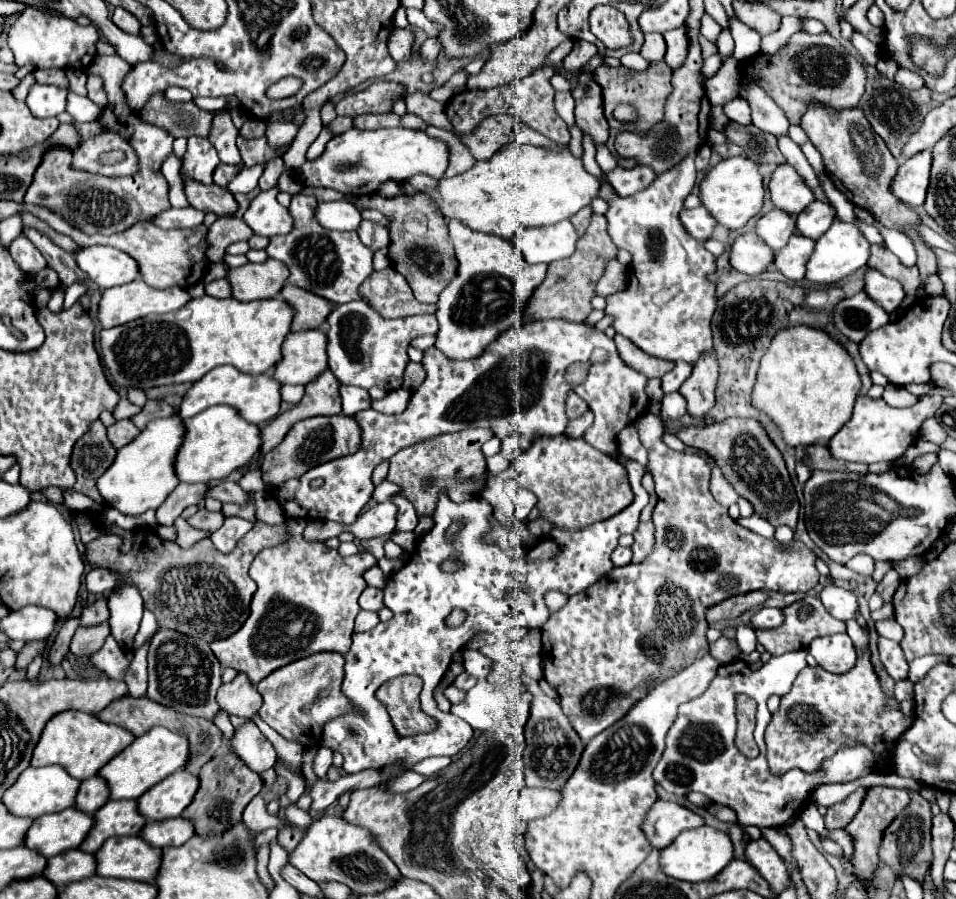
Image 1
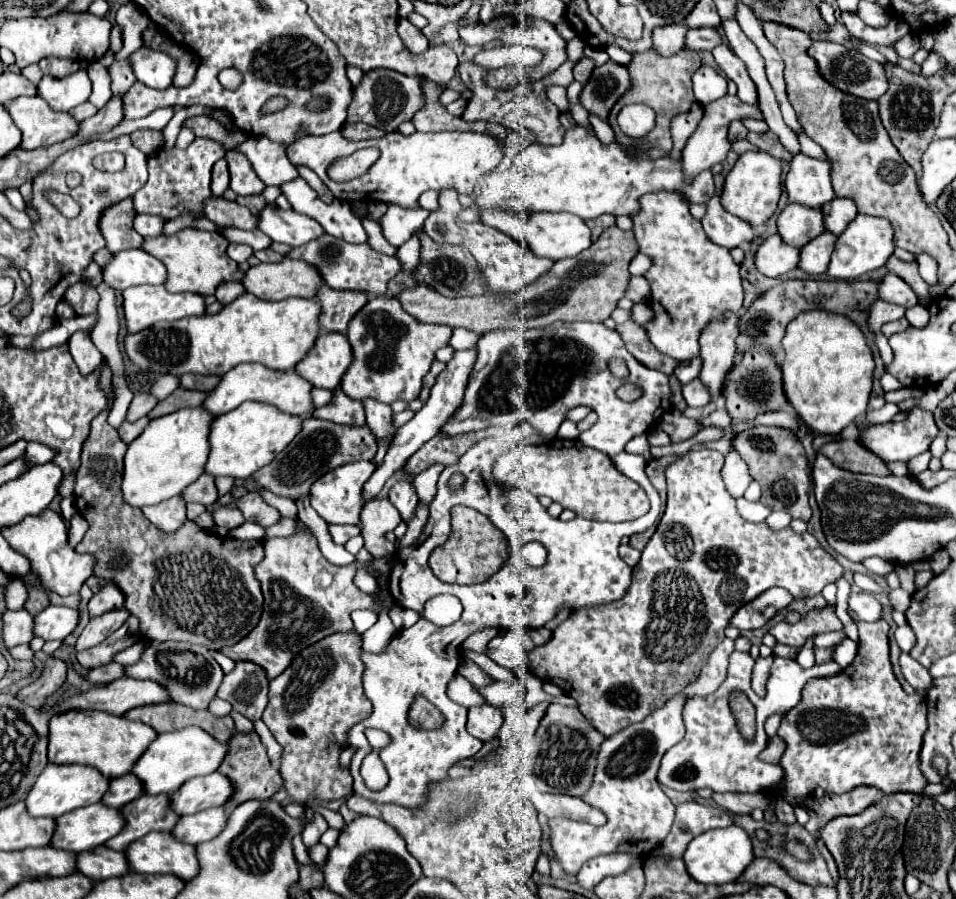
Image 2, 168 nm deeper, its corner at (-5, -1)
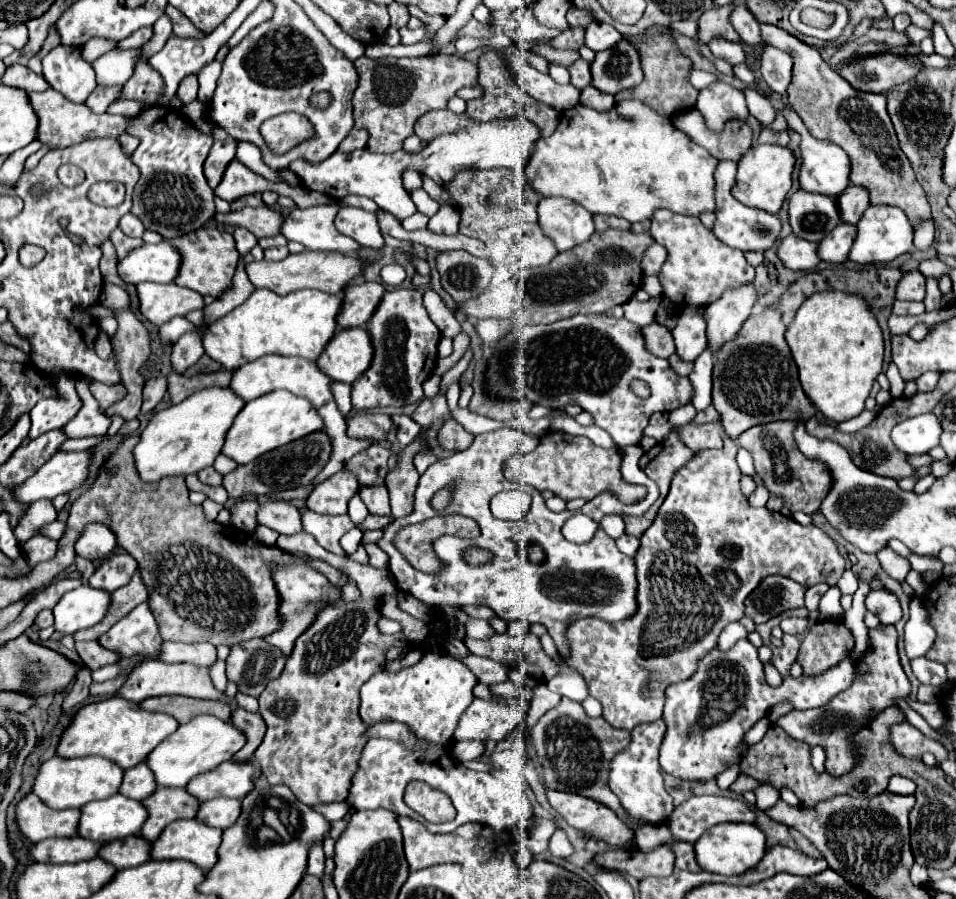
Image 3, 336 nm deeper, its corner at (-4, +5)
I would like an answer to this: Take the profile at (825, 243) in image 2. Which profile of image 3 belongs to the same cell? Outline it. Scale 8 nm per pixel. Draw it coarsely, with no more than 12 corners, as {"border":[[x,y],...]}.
{"border":[[838,224],[818,242],[820,260],[846,262],[854,224]]}

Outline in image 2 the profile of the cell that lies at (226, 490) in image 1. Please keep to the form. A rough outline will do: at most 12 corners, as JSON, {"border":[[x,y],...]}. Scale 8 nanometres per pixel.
{"border":[[259,492],[237,502],[245,520],[269,528],[281,520]]}

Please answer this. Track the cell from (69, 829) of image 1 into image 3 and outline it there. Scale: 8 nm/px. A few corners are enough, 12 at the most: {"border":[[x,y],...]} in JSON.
{"border":[[122,794],[80,808],[78,836],[112,842],[140,832],[144,806]]}

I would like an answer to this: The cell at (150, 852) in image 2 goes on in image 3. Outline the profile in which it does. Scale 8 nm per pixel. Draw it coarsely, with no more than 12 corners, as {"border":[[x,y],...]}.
{"border":[[176,820],[152,842],[152,860],[188,860],[206,872],[222,830]]}

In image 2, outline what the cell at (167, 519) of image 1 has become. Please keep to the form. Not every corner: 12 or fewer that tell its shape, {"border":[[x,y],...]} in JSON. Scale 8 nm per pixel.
{"border":[[203,474],[183,490],[185,502],[213,506],[219,498],[213,476]]}

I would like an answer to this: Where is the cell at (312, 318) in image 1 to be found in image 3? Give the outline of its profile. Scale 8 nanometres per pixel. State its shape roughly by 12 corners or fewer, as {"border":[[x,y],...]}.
{"border":[[348,284],[338,314],[340,328],[364,326],[386,288]]}

